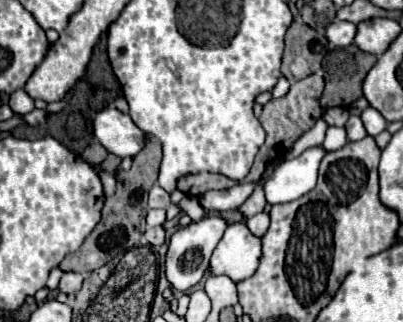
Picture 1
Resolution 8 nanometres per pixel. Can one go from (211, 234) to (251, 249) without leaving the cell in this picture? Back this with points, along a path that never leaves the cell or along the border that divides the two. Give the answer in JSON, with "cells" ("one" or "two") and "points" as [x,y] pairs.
{"cells":"two","points":[[209,271],[212,253],[221,241],[228,226]]}

